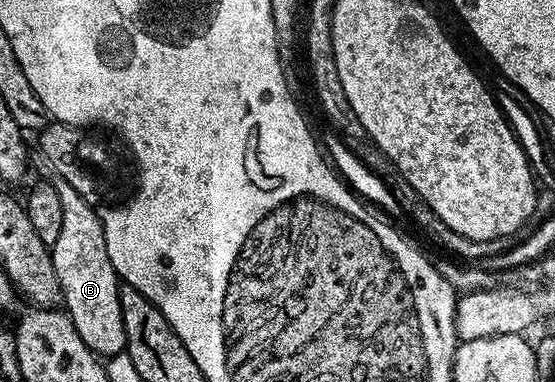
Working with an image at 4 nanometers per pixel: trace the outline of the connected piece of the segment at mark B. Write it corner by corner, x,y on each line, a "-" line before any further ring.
55,176
53,183
57,198
61,198
61,234
49,247
53,270
57,270
62,307
70,316
77,334
81,334
81,342
85,342
91,352
100,358
113,357
126,349
127,339
119,297
121,281
113,262
109,262
103,224
98,211
85,202
65,178

